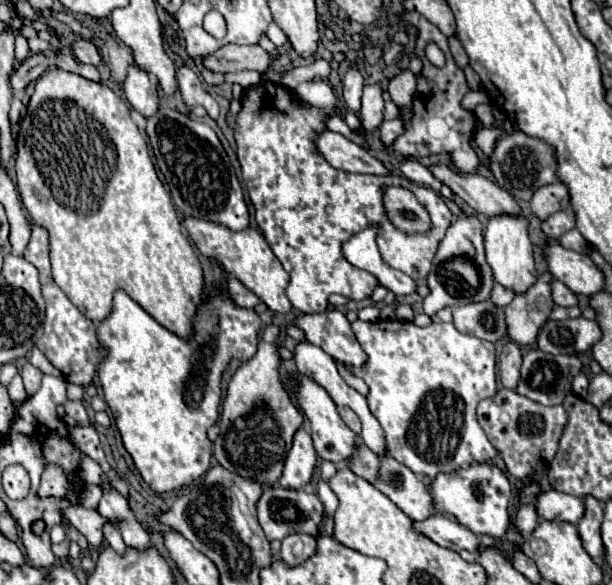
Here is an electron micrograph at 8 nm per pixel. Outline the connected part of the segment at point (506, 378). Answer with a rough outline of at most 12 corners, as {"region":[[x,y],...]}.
{"region":[[508,342],[498,358],[504,388],[516,388],[520,346]]}

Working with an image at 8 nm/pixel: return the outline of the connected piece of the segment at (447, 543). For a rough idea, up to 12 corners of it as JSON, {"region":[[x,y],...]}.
{"region":[[438,512],[412,520],[414,532],[454,552],[480,546],[454,518]]}

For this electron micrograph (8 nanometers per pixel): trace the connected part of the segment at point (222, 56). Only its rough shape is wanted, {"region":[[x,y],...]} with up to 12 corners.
{"region":[[226,44],[202,62],[210,72],[262,74],[270,58],[258,44]]}

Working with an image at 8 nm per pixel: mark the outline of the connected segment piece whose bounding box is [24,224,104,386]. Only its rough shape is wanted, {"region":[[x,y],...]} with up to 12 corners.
{"region":[[32,226],[24,258],[46,300],[38,350],[72,384],[88,386],[104,348],[96,324],[50,274],[48,232]]}

